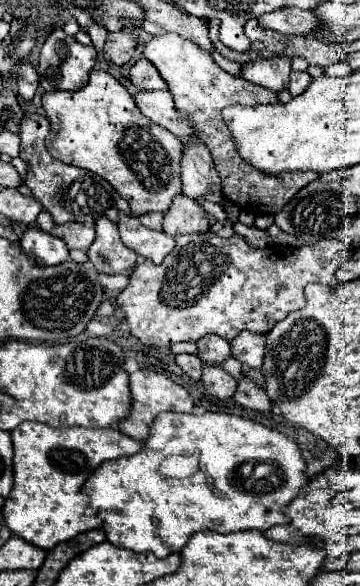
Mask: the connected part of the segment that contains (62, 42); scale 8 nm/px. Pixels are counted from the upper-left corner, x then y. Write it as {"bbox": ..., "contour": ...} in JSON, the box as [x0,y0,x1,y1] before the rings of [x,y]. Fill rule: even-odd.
{"bbox":[40,28,96,92],"contour":[[[56,28],[44,42],[40,50],[40,84],[46,92],[56,92],[56,90],[80,90],[88,84],[88,74],[94,68],[96,62],[96,50],[92,46],[82,46],[78,44],[72,36],[64,34],[62,28]]]}

